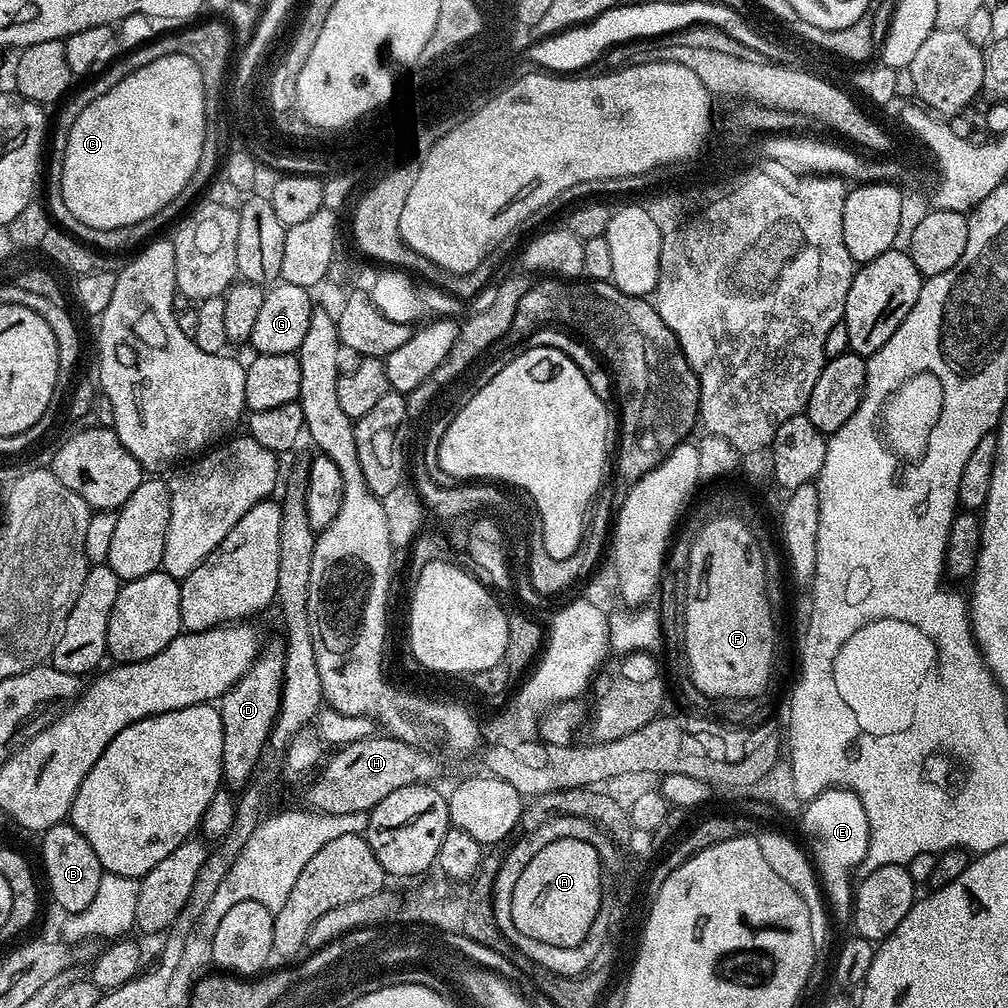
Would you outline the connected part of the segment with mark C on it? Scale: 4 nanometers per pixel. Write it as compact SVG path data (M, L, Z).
M186 54L154 58L154 62L142 66L142 70L126 74L126 78L122 78L118 86L106 90L102 98L94 98L94 102L78 114L74 126L70 126L60 179L66 210L70 210L78 222L98 230L134 226L158 214L158 210L174 202L174 198L182 194L186 182L194 178L202 153L203 134L200 67L186 58Z

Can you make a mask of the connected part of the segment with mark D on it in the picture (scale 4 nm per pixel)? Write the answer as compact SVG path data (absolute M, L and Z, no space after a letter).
M265 643L256 661L246 674L218 701L222 718L222 754L224 755L224 780L227 783L247 785L252 780L260 755L266 751L272 727L279 714L280 694L283 686L284 644Z

